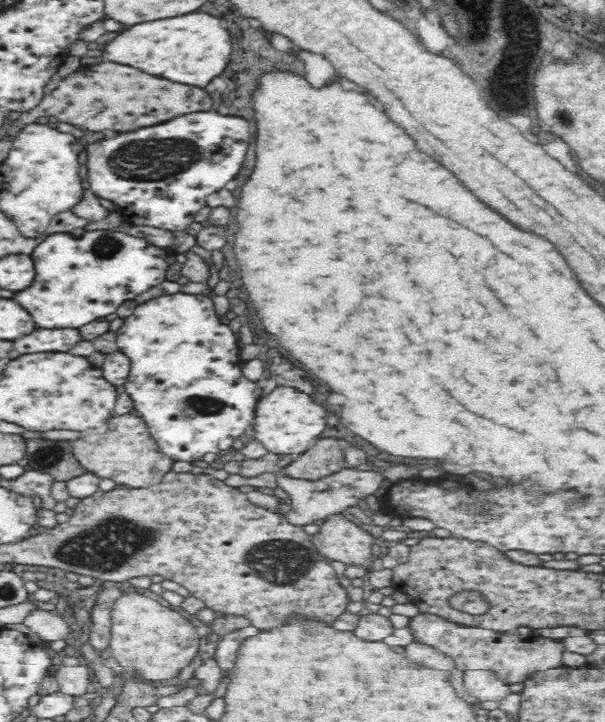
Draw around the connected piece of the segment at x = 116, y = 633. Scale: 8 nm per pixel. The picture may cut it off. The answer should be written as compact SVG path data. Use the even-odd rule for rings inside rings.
M130 592L115 600L107 612L110 617L109 654L129 671L151 681L164 681L178 676L198 654L200 636L197 628L178 611L158 603L152 597Z

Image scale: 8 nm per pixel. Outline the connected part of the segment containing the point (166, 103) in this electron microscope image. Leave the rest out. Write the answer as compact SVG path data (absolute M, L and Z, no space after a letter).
M102 62L96 66L88 66L85 63L78 71L62 79L49 95L44 96L38 106L21 113L17 120L12 120L5 128L5 136L12 141L26 123L34 123L40 116L54 116L61 126L67 123L76 127L82 126L85 132L94 132L94 130L120 132L120 130L136 130L136 128L152 126L156 122L168 122L184 114L208 112L208 110L212 110L212 96L204 88L164 82L164 78L152 78L150 74L144 74L136 68L120 66L112 62Z

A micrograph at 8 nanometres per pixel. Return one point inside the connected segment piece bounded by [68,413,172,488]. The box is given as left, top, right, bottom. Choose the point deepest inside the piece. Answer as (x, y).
(128, 455)

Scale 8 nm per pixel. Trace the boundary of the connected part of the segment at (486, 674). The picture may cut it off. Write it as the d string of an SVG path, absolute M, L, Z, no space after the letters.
M492 671L466 672L462 682L463 687L468 692L468 696L478 698L480 701L490 700L490 702L500 702L511 693L509 685L500 681L496 673Z

